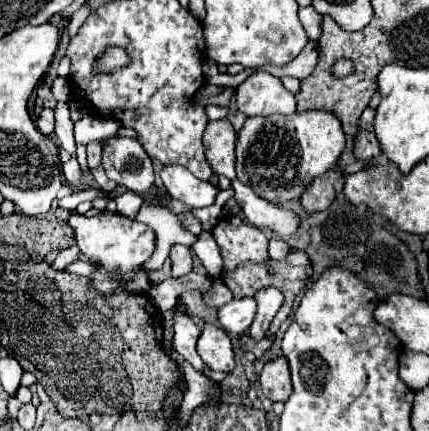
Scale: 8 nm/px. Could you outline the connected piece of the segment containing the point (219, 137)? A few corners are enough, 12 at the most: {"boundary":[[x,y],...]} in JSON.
{"boundary":[[229,120],[209,122],[205,156],[215,174],[235,178],[237,132]]}

